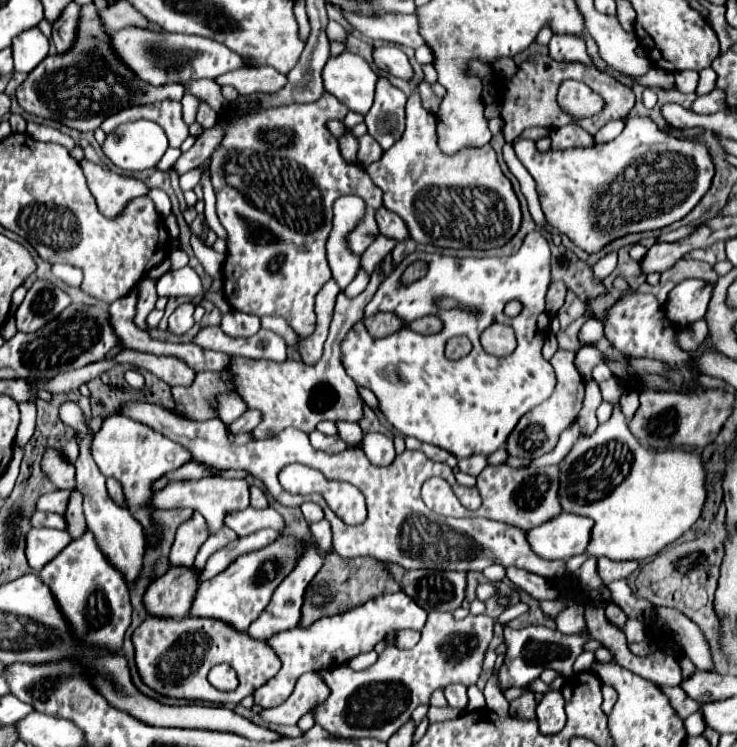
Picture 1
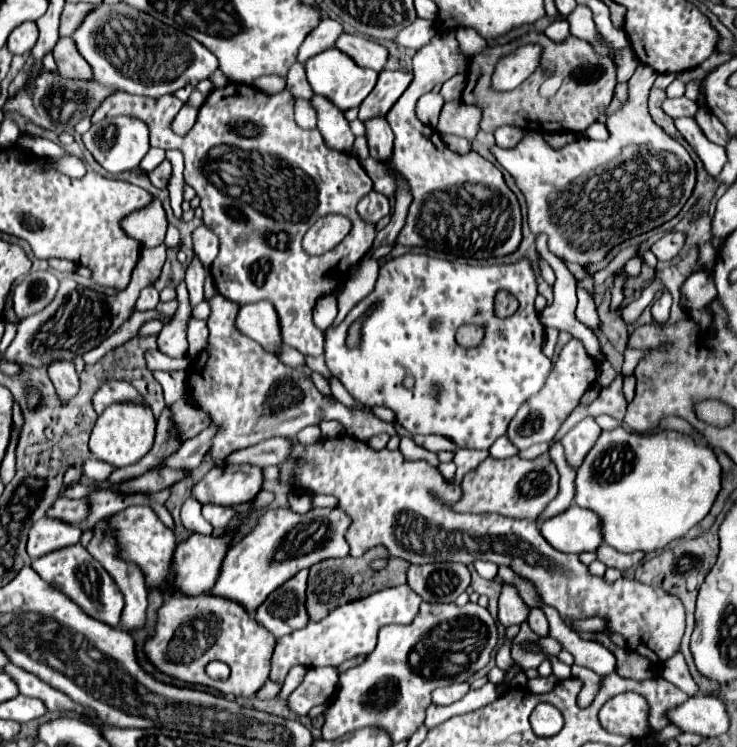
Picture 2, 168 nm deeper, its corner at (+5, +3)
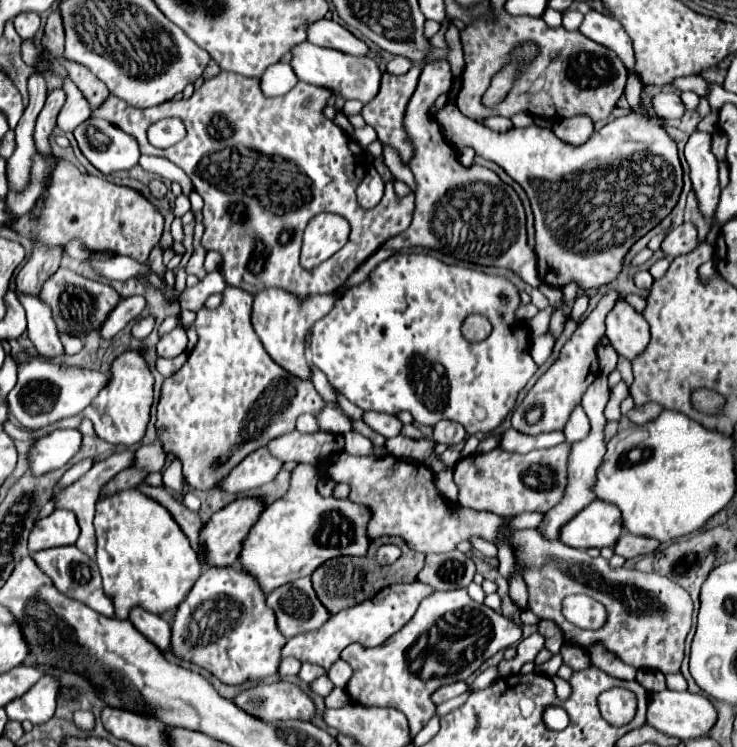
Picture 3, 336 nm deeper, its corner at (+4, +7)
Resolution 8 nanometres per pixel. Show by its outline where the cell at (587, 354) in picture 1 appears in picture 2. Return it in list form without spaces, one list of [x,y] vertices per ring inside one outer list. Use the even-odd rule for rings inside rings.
[[[538,234],[536,236],[536,246],[538,246],[538,252],[540,252],[540,256],[554,268],[554,272],[556,272],[556,284],[554,284],[554,304],[550,304],[550,306],[546,306],[542,312],[540,312],[540,318],[542,318],[542,322],[548,326],[548,328],[558,328],[558,330],[568,330],[574,338],[578,338],[584,346],[586,346],[586,352],[598,362],[598,364],[602,364],[602,362],[606,362],[608,360],[608,356],[604,354],[604,350],[602,350],[602,346],[600,346],[600,340],[596,338],[596,334],[590,330],[590,328],[586,328],[582,322],[578,322],[576,320],[576,316],[574,316],[574,310],[576,310],[576,278],[572,276],[572,272],[566,268],[566,264],[564,262],[560,262],[560,258],[556,258],[550,250],[548,250],[548,236],[546,234]]]

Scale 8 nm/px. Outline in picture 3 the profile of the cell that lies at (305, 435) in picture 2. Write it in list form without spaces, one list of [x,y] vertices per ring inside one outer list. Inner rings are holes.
[[[301,414],[297,418],[297,430],[299,432],[315,432],[315,430],[319,430],[315,424],[317,424],[315,416],[311,416],[311,414]]]

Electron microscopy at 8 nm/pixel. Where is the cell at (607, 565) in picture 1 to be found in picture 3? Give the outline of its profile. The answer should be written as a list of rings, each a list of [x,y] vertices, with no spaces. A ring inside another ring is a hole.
[[[623,532],[615,544],[615,554],[629,560],[629,558],[637,558],[643,554],[651,554],[657,546],[659,542],[655,542],[655,538],[643,538],[643,536]]]

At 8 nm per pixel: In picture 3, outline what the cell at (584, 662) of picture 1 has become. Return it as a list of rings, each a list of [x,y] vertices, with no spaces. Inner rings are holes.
[[[557,654],[557,656],[553,656],[549,662],[537,666],[537,672],[543,672],[543,674],[547,674],[547,676],[555,676],[557,670],[561,668],[561,664],[563,664],[563,660],[561,660],[561,656]]]

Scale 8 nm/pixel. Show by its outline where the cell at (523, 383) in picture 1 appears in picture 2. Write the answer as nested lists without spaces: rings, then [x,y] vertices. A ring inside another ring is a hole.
[[[410,252],[380,266],[380,276],[372,294],[360,300],[338,328],[326,330],[326,366],[344,384],[354,400],[368,408],[374,404],[390,408],[396,414],[396,420],[410,434],[442,434],[454,440],[458,448],[488,450],[496,438],[506,434],[506,428],[518,408],[542,390],[552,372],[552,362],[542,352],[544,324],[534,308],[536,296],[536,268],[528,258],[514,264],[470,266]],[[500,290],[512,292],[520,302],[520,308],[510,318],[498,318],[494,312],[494,298]],[[374,302],[378,302],[378,306],[362,326],[360,346],[346,348],[346,330]],[[432,320],[438,320],[436,328],[432,328]],[[462,324],[476,324],[484,328],[484,340],[478,348],[466,350],[456,344],[454,334]]]

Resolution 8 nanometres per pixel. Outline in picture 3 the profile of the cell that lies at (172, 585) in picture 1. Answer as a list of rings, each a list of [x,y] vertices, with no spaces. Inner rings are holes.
[[[237,498],[223,510],[211,516],[211,520],[201,530],[201,542],[207,552],[209,566],[231,566],[239,560],[239,550],[243,546],[243,538],[247,538],[251,526],[259,520],[259,514],[265,510],[265,498]]]

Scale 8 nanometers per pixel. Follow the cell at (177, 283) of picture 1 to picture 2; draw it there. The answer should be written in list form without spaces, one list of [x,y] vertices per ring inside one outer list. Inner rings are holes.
[[[150,284],[150,286],[146,286],[146,290],[140,292],[140,298],[136,302],[136,310],[140,310],[140,312],[154,310],[156,304],[158,304],[158,290]]]

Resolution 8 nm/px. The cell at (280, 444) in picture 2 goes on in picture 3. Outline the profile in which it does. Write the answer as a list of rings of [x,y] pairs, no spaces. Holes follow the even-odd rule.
[[[293,430],[285,436],[275,438],[267,444],[271,454],[283,462],[297,460],[297,462],[319,462],[323,458],[329,458],[335,454],[335,450],[345,448],[343,436],[327,434],[327,432],[315,432],[315,434],[303,434],[299,430]]]

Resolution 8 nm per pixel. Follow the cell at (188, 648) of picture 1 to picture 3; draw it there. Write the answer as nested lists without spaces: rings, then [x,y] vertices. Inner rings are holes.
[[[239,564],[207,568],[175,612],[173,652],[193,662],[225,684],[277,674],[285,638],[277,628],[275,612],[265,604],[265,594]]]

